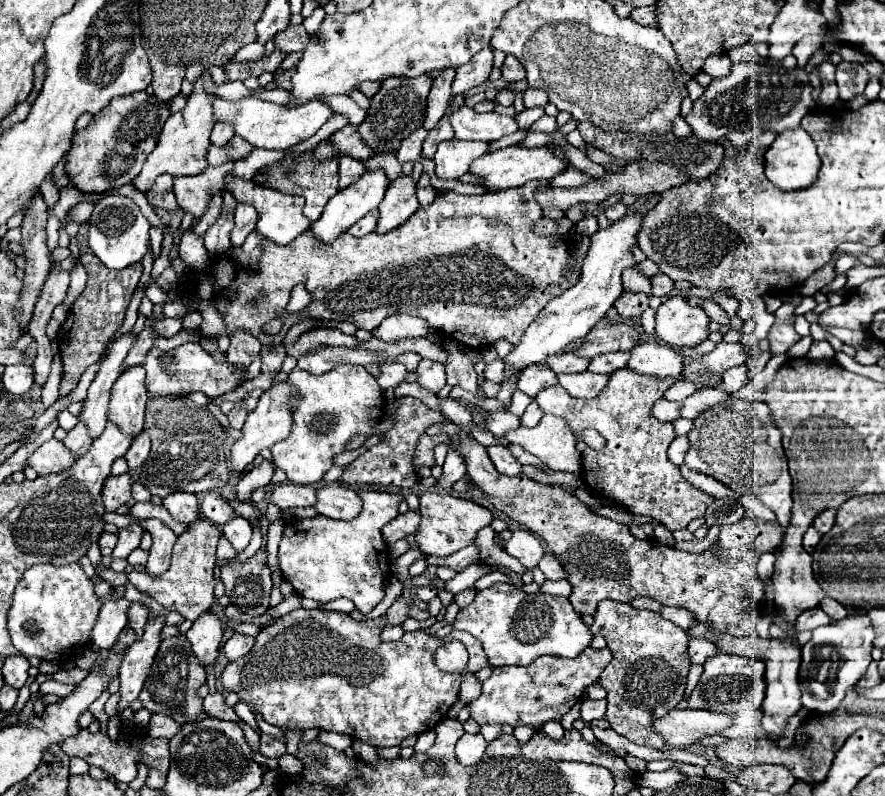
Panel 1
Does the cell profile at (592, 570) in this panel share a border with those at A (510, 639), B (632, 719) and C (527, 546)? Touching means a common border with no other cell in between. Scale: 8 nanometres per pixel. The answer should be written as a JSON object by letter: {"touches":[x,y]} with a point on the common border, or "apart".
{"A":{"touches":[573,606]},"B":{"touches":[610,600]},"C":{"touches":[533,533]}}

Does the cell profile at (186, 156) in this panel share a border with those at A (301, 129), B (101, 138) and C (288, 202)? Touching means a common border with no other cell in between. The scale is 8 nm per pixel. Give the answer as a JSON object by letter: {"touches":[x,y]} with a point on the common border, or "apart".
{"A":{"touches":[213,110]},"B":{"touches":[151,151]},"C":"apart"}

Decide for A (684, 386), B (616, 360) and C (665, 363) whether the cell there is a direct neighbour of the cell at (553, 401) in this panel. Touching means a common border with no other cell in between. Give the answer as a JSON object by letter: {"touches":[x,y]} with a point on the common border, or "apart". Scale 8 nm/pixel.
{"A":{"touches":[669,387]},"B":{"touches":[617,370]},"C":{"touches":[649,376]}}

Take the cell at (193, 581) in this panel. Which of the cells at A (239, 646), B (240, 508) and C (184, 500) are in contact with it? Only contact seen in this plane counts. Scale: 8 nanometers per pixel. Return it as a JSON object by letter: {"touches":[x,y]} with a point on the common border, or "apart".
{"A":"apart","B":"apart","C":{"touches":[194,521]}}

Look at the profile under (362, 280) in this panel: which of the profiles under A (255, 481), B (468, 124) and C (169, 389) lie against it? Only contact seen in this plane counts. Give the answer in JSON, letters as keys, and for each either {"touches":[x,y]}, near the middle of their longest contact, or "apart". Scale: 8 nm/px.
{"A":"apart","B":"apart","C":{"touches":[248,332]}}

